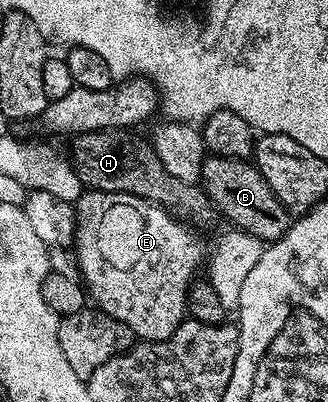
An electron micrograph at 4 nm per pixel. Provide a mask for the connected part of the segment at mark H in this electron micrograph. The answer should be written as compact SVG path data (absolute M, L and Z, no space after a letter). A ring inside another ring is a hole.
M128 130L81 132L71 137L70 163L85 189L97 192L121 192L134 194L151 204L158 204L177 220L189 225L212 224L218 220L216 207L199 184L187 184L182 178L174 178L162 166L151 143L132 140Z

